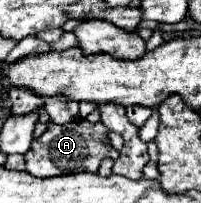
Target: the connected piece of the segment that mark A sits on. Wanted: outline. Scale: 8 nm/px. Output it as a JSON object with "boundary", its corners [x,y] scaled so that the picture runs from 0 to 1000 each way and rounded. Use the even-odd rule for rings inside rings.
{"boundary":[[[433,586],[353,596],[333,616],[244,606],[234,645],[194,685],[164,685],[154,734],[124,754],[134,852],[174,872],[264,872],[383,842],[483,852],[512,783],[532,773],[582,783],[582,744],[512,704],[522,675],[532,675],[532,626],[512,626],[512,606],[443,606]]]}

